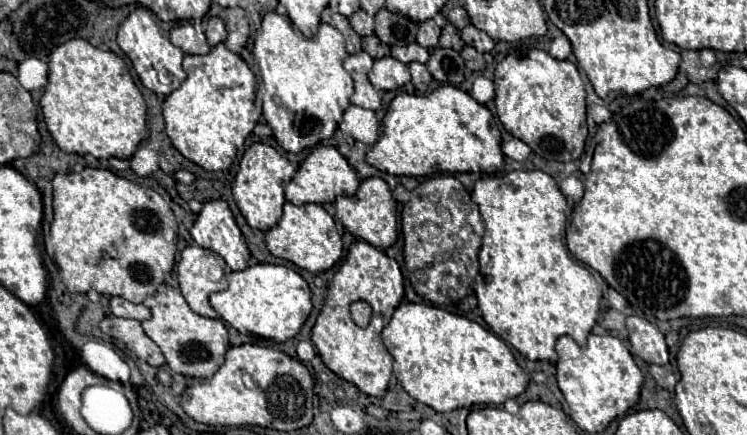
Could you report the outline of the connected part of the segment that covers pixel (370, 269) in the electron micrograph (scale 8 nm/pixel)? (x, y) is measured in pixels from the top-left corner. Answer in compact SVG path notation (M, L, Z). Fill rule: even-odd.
M363 240L353 242L349 246L347 260L337 270L335 278L329 284L327 300L311 332L311 340L317 346L325 366L369 396L383 396L391 378L393 356L381 342L381 330L389 322L401 298L403 298L403 274L395 258L389 258L383 250L371 246L369 242ZM357 300L365 300L373 308L373 318L367 328L359 328L351 320L349 306Z

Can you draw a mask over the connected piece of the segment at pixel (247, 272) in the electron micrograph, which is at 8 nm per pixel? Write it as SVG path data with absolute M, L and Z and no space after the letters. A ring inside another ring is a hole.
M255 264L255 266L249 266L245 270L233 272L229 276L229 288L211 296L211 306L227 324L231 324L241 334L251 332L251 334L267 338L267 340L285 342L301 330L303 322L309 316L309 312L311 312L311 290L309 290L309 284L303 280L303 276L297 274L293 268L277 266L277 264Z

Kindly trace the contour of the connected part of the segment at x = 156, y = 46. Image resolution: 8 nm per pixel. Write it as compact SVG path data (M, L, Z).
M139 6L135 12L131 12L127 16L127 20L119 26L117 44L131 58L133 68L139 74L143 86L153 90L155 94L167 96L175 88L179 88L181 82L187 78L187 74L181 68L183 52L169 42L169 32L163 30L159 20L155 18L155 14L151 10L147 10L147 8L143 8L143 6Z

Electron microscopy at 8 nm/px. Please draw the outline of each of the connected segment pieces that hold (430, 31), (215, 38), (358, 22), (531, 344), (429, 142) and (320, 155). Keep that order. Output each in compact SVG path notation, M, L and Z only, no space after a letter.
M425 20L419 24L419 32L417 32L417 42L423 48L435 48L441 36L441 28L433 22L433 20Z
M209 18L207 20L207 26L205 26L205 36L207 36L207 42L209 46L217 46L219 42L225 42L227 40L227 30L225 30L225 24L221 18Z
M357 10L351 18L349 18L353 30L359 34L359 36L371 36L373 34L373 28L375 28L375 22L373 22L373 16L365 14L363 10Z
M519 170L495 178L479 178L471 196L473 202L479 204L485 222L485 238L479 252L481 270L475 278L475 296L481 316L489 328L499 338L513 344L529 360L547 360L555 364L555 342L559 336L571 336L579 346L585 346L599 316L601 286L563 244L567 200L557 188L557 182L543 170Z
M445 84L423 96L399 92L387 108L383 134L367 152L367 162L393 176L425 178L457 172L495 174L503 170L505 156L493 114L465 90Z
M317 146L299 166L297 174L293 176L293 180L285 186L285 198L291 204L325 204L325 202L333 202L337 196L353 196L359 188L359 176L357 172L347 164L347 160L339 154L339 150L335 146Z

